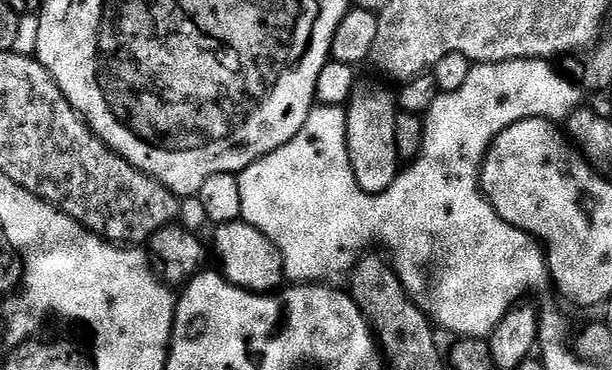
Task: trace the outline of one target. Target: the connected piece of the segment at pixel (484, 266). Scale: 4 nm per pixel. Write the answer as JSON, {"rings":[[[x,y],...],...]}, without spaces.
{"rings":[[[503,60],[497,64],[476,64],[471,70],[470,75],[466,78],[462,90],[453,92],[440,92],[436,101],[429,106],[426,115],[423,117],[424,122],[424,141],[420,147],[420,154],[415,160],[411,161],[399,173],[393,182],[391,189],[384,193],[372,195],[364,193],[355,181],[354,170],[350,164],[350,154],[347,152],[347,111],[340,106],[316,106],[313,107],[311,114],[306,118],[302,130],[290,138],[278,150],[266,154],[260,160],[254,161],[249,168],[239,173],[240,189],[242,190],[242,214],[240,220],[256,227],[262,234],[266,235],[280,248],[284,257],[284,271],[287,279],[292,282],[303,282],[305,284],[322,284],[325,286],[336,286],[341,282],[340,279],[347,277],[351,269],[356,267],[356,263],[369,251],[368,248],[372,243],[381,244],[385,248],[387,259],[390,261],[402,286],[408,292],[408,295],[424,309],[430,317],[433,325],[445,328],[448,332],[453,332],[456,338],[484,338],[487,337],[506,318],[510,309],[516,307],[525,299],[524,296],[528,291],[536,292],[539,288],[549,287],[550,277],[548,274],[548,257],[538,241],[532,236],[526,235],[522,230],[510,226],[494,210],[494,206],[484,197],[480,186],[480,170],[484,166],[484,158],[488,155],[488,149],[492,147],[493,142],[498,138],[502,130],[514,126],[523,120],[530,118],[542,118],[553,122],[567,121],[568,117],[581,107],[580,100],[581,89],[571,84],[564,76],[559,76],[551,68],[548,60]]]}

